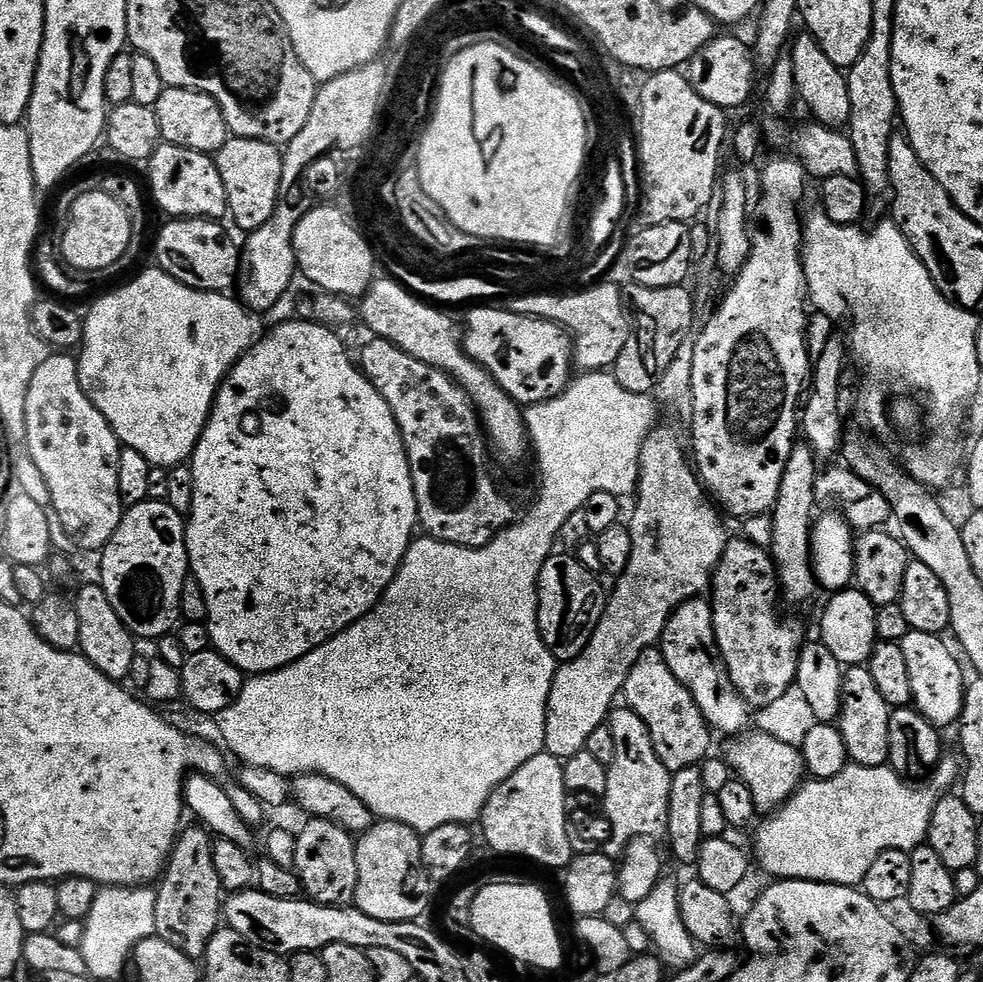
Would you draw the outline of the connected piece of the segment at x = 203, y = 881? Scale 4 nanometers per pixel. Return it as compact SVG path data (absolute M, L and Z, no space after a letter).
M185 827L177 835L172 854L168 857L168 867L164 869L162 879L155 889L155 935L170 942L174 950L182 950L182 954L200 962L208 953L210 938L214 938L214 934L222 927L222 889L218 870L214 870L214 837L207 828L195 827Z

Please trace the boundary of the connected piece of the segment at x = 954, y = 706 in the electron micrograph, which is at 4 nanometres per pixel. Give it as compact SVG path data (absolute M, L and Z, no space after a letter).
M909 630L900 639L900 649L906 658L906 670L910 672L912 704L921 716L926 717L938 730L945 730L959 721L964 709L966 675L960 669L956 656L940 641L935 632L914 632Z

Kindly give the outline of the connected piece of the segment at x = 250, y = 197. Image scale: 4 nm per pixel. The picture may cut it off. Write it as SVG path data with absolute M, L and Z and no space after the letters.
M229 138L215 153L216 169L228 195L228 212L244 234L258 230L274 214L280 203L284 158L281 149L264 140Z

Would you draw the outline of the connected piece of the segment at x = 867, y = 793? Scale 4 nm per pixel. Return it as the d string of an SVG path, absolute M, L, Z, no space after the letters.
M948 758L941 759L931 773L932 781L929 784L920 784L924 782L909 782L905 777L899 776L892 771L891 767L883 768L864 768L861 764L849 763L848 767L842 770L842 774L838 774L829 780L809 779L800 785L795 793L784 804L780 805L775 811L767 817L768 820L756 832L756 856L754 852L754 860L765 868L763 871L769 877L779 878L782 880L817 880L818 882L826 882L827 884L851 884L853 886L863 885L866 878L866 870L870 870L870 865L874 862L874 858L878 858L878 854L882 854L885 850L902 850L903 852L911 852L913 848L919 848L928 838L928 827L930 826L930 818L934 814L934 806L941 795L949 791L948 788L952 783L955 785L958 780L958 768L956 772L956 764Z

